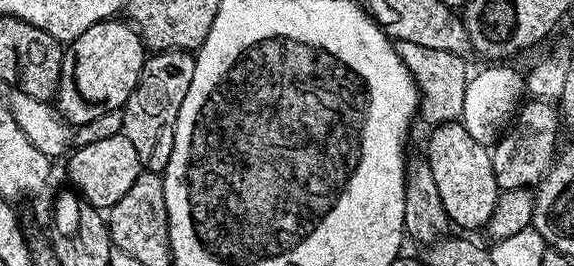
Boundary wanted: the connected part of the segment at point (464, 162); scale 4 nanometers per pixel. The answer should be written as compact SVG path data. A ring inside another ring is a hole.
M458 121L436 125L430 132L425 157L429 168L433 168L433 181L437 184L441 204L445 204L448 219L467 230L486 227L501 189L493 176L491 150L473 140Z

